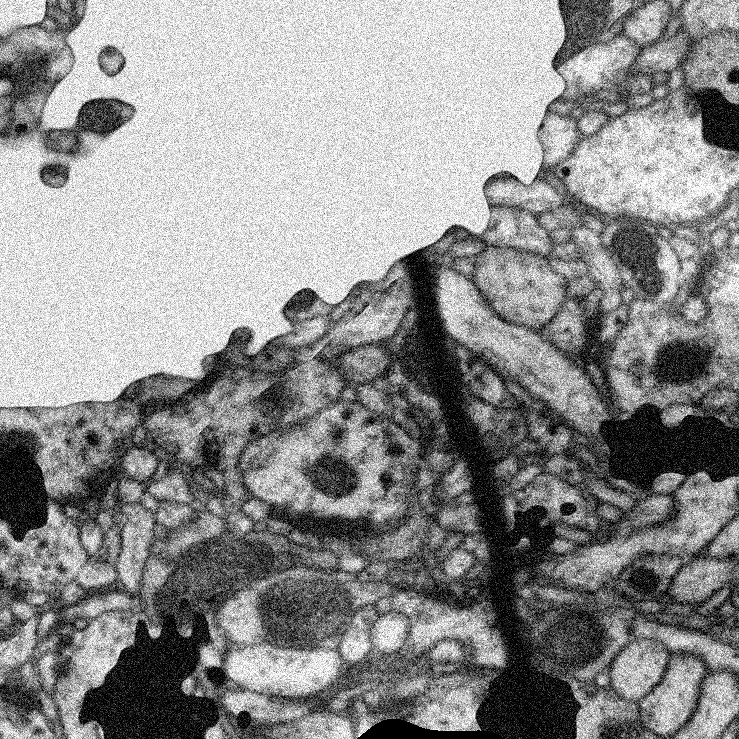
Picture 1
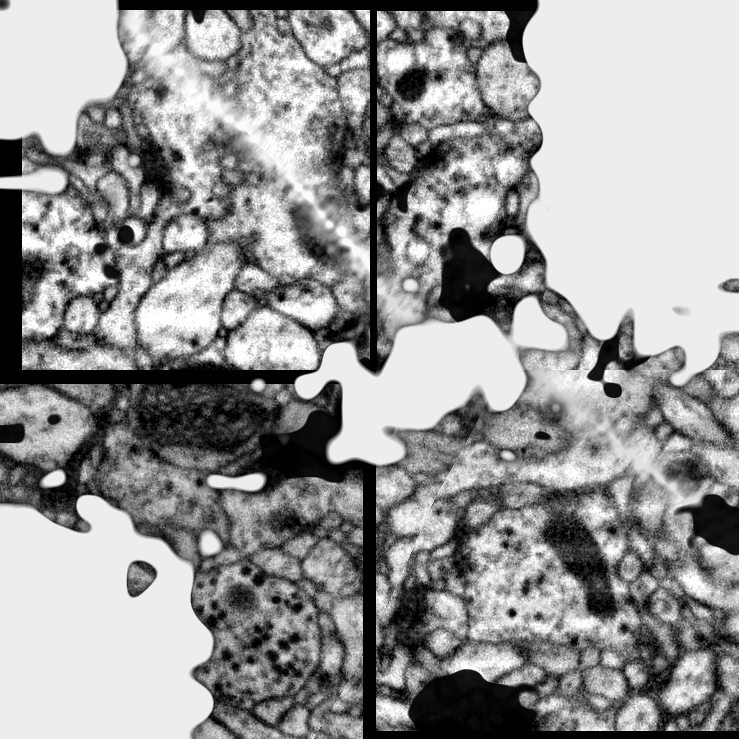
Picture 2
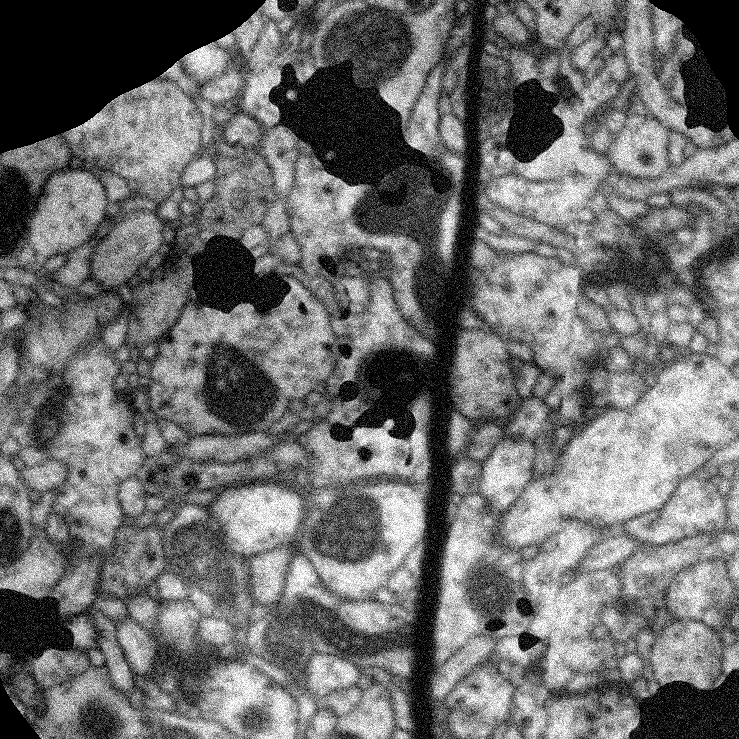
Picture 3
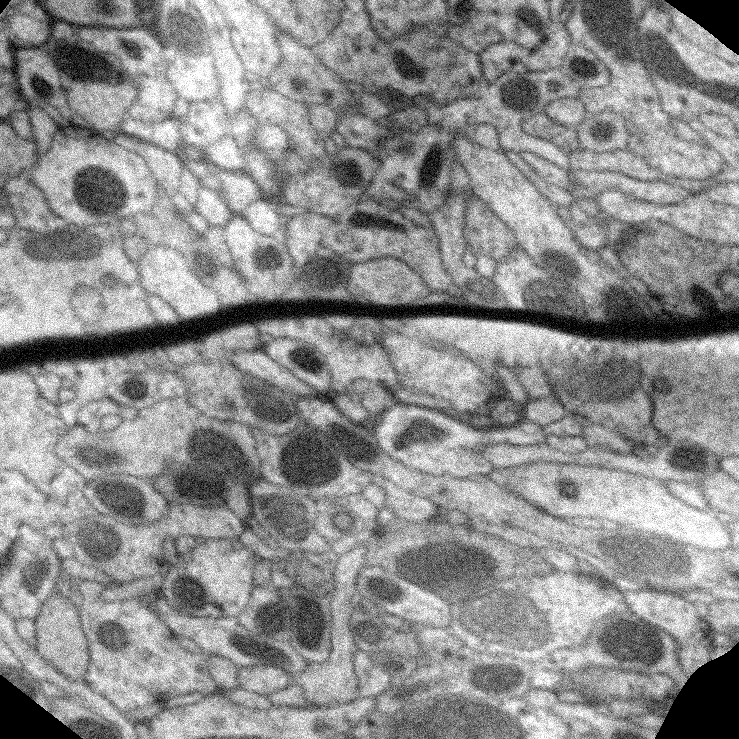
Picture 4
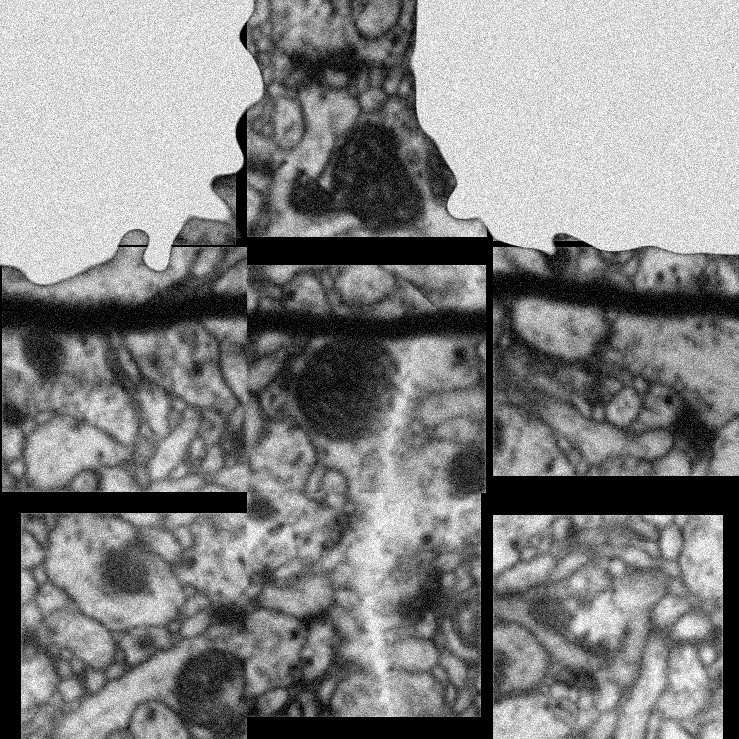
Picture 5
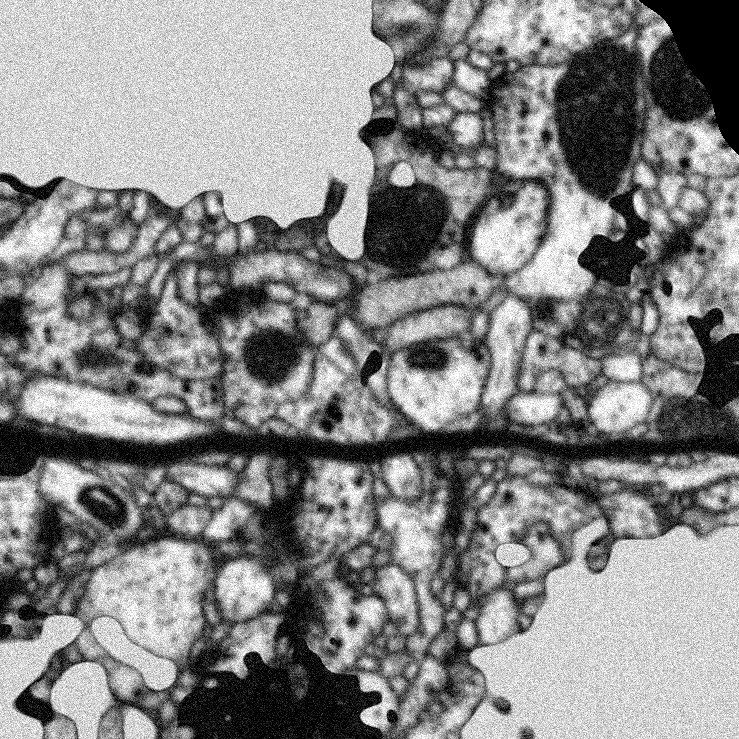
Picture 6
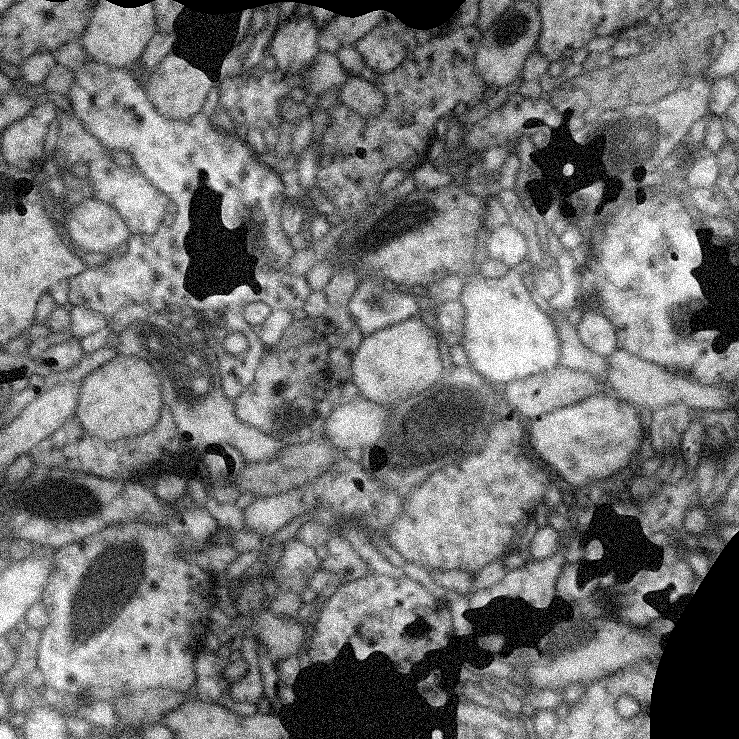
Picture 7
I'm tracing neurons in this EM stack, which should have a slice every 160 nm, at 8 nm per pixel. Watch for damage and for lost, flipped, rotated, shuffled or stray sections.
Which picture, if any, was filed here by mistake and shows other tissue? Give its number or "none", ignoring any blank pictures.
4

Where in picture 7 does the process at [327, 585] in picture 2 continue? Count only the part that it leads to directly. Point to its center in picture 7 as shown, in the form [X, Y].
[298, 562]

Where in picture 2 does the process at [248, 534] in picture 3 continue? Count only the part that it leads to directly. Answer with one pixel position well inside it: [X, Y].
[33, 425]

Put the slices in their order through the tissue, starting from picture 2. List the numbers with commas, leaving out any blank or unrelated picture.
2, 7, 6, 1, 5, 3

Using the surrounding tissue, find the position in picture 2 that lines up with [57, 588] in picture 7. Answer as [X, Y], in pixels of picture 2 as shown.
[612, 531]

